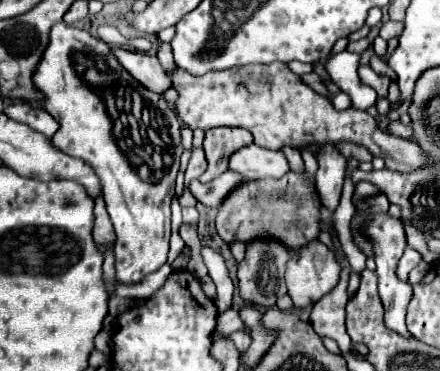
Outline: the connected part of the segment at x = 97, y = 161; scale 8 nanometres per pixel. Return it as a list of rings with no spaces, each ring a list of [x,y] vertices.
[[[64,22],[56,24],[50,32],[50,44],[36,66],[34,84],[46,96],[42,106],[60,124],[52,136],[54,146],[88,162],[102,182],[104,202],[116,230],[116,278],[122,284],[140,282],[146,274],[158,270],[168,258],[168,240],[172,234],[170,202],[174,198],[174,180],[184,152],[180,138],[182,122],[178,120],[176,108],[168,104],[164,96],[140,86],[140,82],[120,66],[106,42]]]

